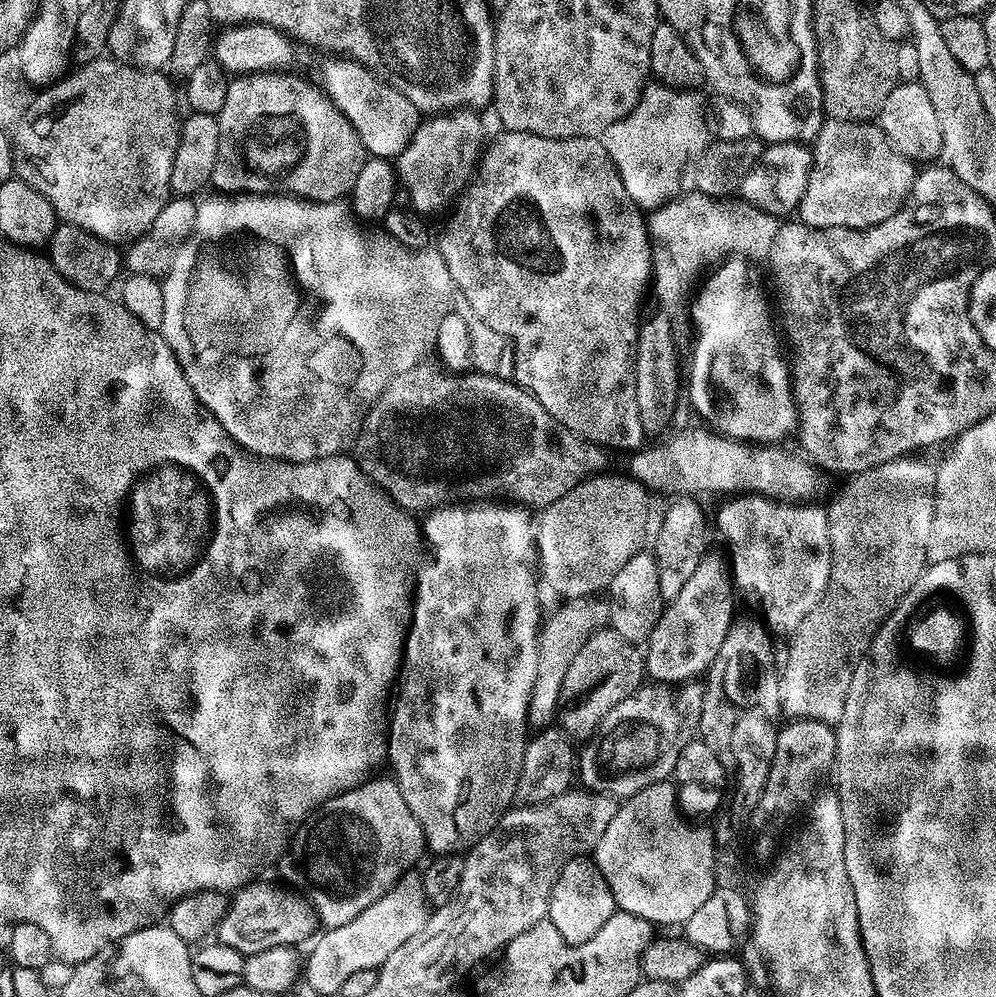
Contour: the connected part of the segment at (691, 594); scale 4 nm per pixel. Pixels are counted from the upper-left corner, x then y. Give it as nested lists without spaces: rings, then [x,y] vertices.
[[[704,554],[697,560],[694,572],[682,590],[665,603],[664,613],[658,618],[643,649],[644,666],[653,681],[677,686],[699,672],[700,675],[707,673],[718,650],[722,650],[722,638],[726,638],[734,619],[732,588],[734,581],[725,557],[723,560],[720,556]]]

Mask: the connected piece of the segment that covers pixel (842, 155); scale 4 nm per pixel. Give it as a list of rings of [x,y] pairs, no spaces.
[[[825,119],[824,125],[818,130],[816,139],[811,141],[810,147],[812,149],[812,167],[808,170],[808,181],[804,187],[804,192],[800,196],[800,203],[798,205],[799,223],[804,224],[808,228],[869,228],[874,226],[895,212],[896,208],[903,203],[904,196],[907,195],[909,189],[912,188],[912,183],[916,180],[917,165],[913,161],[899,156],[892,149],[886,134],[880,129],[879,123],[876,122],[859,124],[858,122],[846,122],[845,120]]]

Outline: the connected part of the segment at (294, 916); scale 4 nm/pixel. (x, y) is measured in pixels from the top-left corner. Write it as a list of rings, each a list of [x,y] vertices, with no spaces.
[[[257,878],[231,893],[226,914],[214,933],[219,943],[230,946],[230,950],[238,950],[245,957],[273,946],[307,945],[318,932],[316,912],[307,898],[283,883],[271,884],[264,879]]]

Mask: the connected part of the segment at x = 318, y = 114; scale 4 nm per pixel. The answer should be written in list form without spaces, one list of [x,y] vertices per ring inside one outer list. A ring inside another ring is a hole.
[[[257,70],[229,79],[226,98],[222,102],[222,110],[215,115],[218,122],[218,138],[216,139],[216,161],[211,183],[217,184],[220,187],[217,189],[224,194],[258,194],[267,189],[264,188],[267,184],[273,184],[276,187],[273,189],[283,190],[285,193],[296,195],[303,200],[337,200],[345,194],[351,193],[354,178],[358,178],[358,170],[362,170],[366,159],[364,146],[360,143],[354,126],[348,121],[346,114],[342,114],[342,110],[338,110],[338,106],[334,106],[334,102],[319,83],[311,84],[310,81],[303,80],[302,77],[295,76],[292,72],[278,71],[280,70]]]

